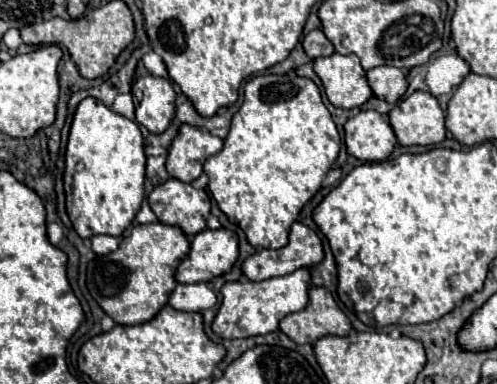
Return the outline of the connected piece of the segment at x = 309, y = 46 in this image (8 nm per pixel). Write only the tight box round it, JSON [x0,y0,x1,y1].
[302,29,334,59]

